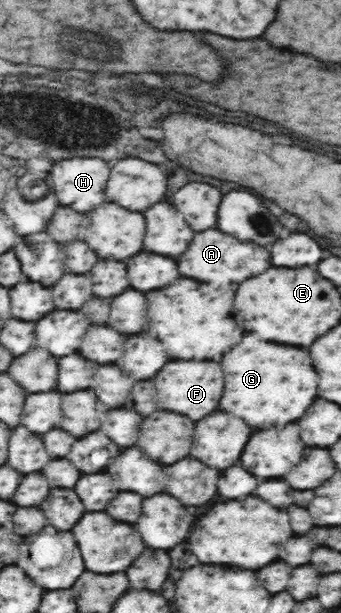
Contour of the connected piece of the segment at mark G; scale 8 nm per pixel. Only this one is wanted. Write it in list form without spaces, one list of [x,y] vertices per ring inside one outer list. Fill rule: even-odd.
[[[252,334],[224,354],[222,372],[226,390],[218,410],[230,412],[256,428],[278,428],[302,418],[318,390],[318,372],[306,348],[262,342]]]

